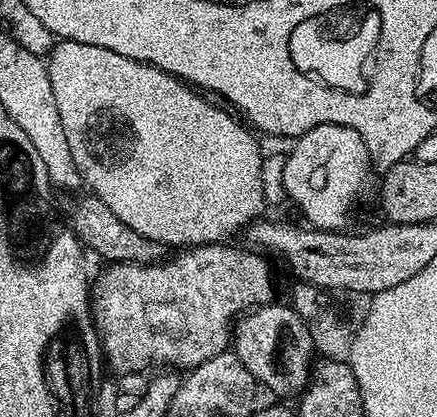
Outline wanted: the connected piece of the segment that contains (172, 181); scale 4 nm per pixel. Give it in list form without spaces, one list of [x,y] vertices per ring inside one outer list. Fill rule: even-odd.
[[[61,39],[47,56],[51,91],[55,93],[55,107],[59,113],[59,123],[63,125],[63,135],[67,137],[67,147],[71,149],[71,159],[81,173],[81,180],[86,186],[90,185],[92,196],[98,197],[131,231],[139,231],[147,239],[157,242],[162,247],[192,247],[206,243],[221,243],[226,240],[228,233],[244,230],[250,223],[262,216],[261,208],[266,208],[263,179],[261,178],[261,163],[263,151],[257,146],[258,138],[236,116],[228,117],[221,109],[216,109],[209,101],[204,101],[188,84],[182,83],[172,73],[156,69],[130,57],[119,55],[102,45],[88,45],[78,41]]]

